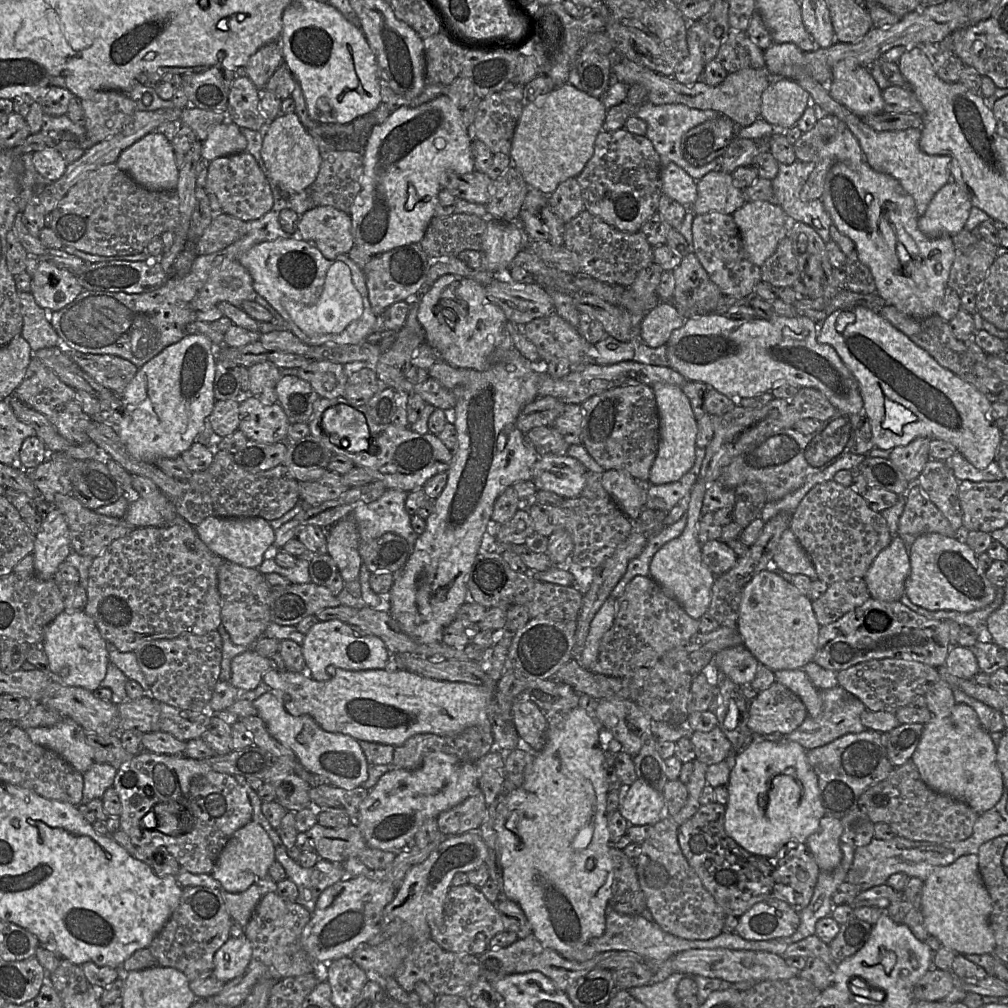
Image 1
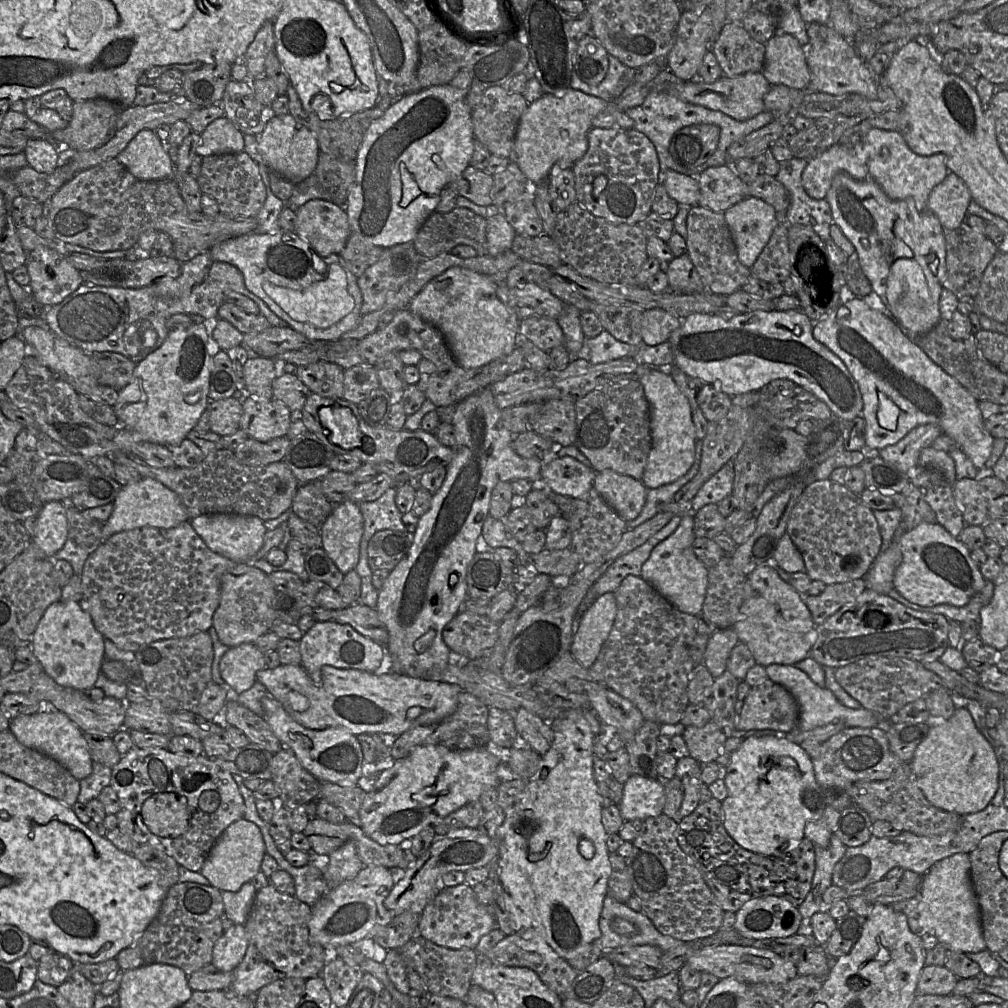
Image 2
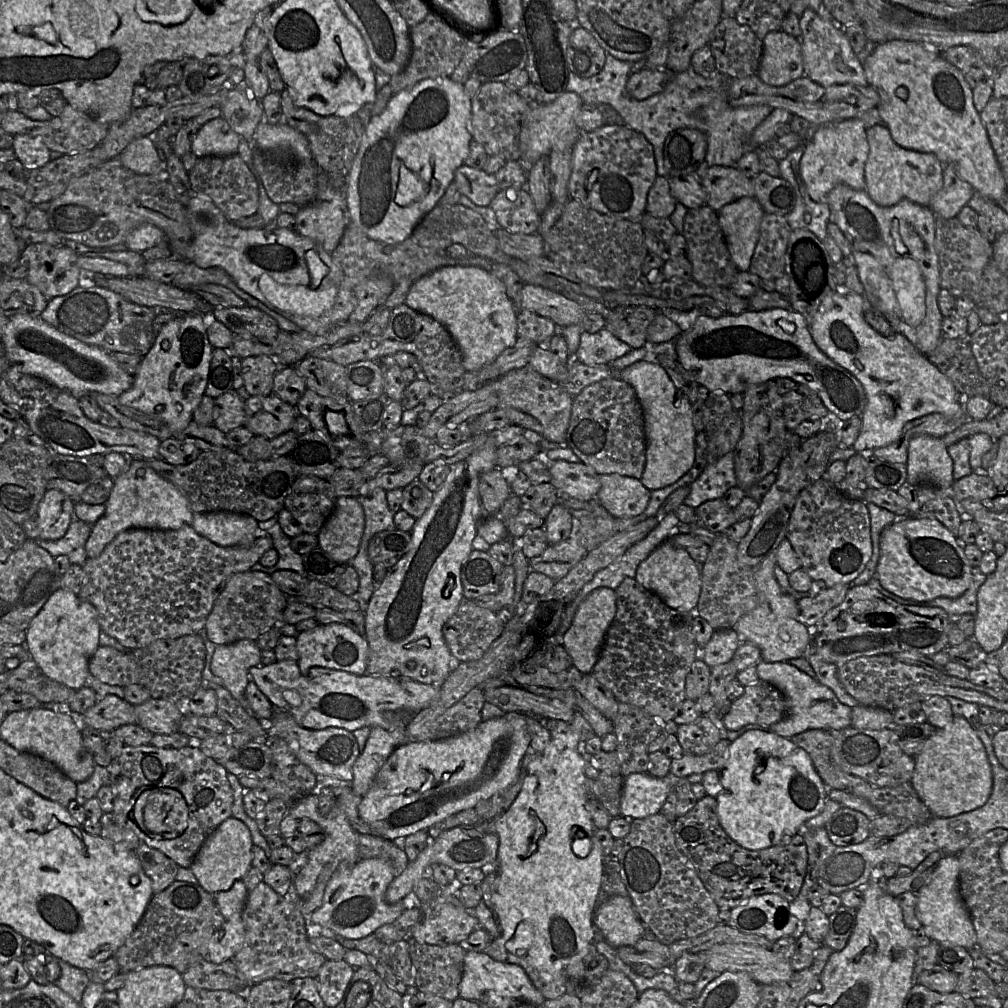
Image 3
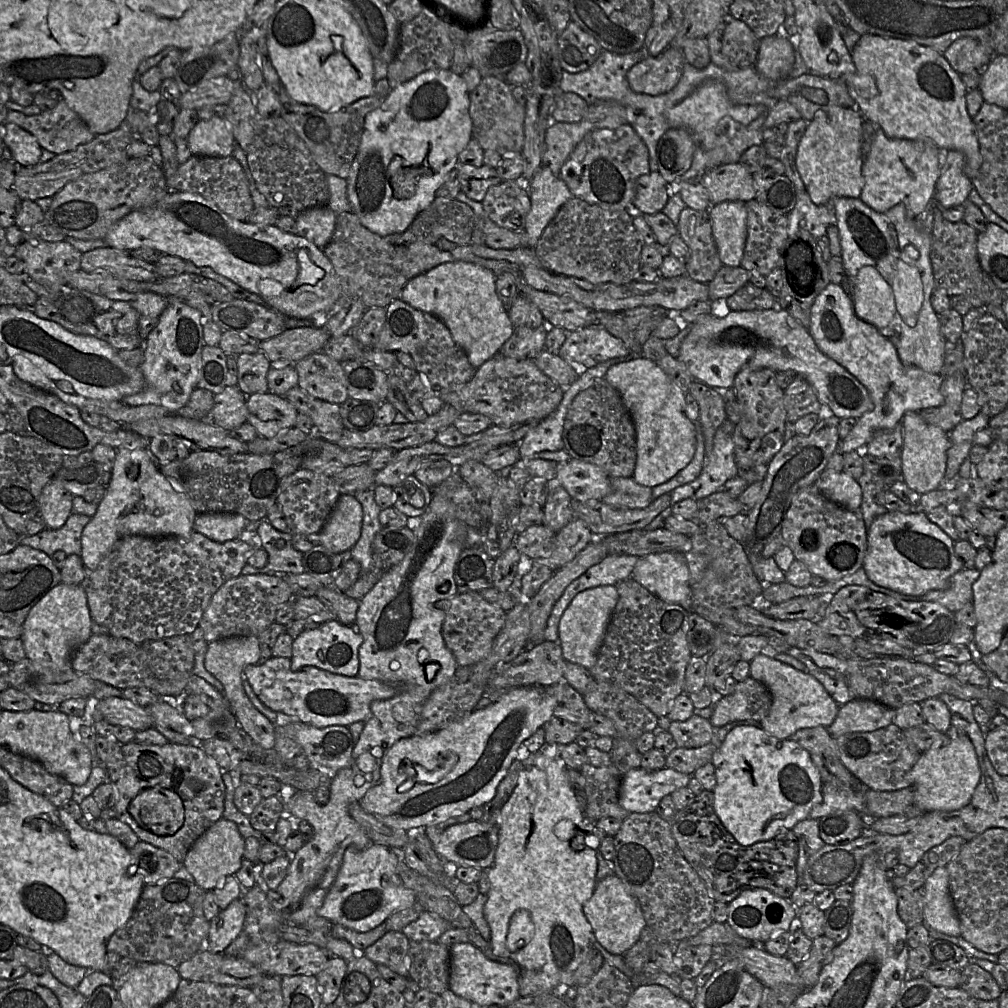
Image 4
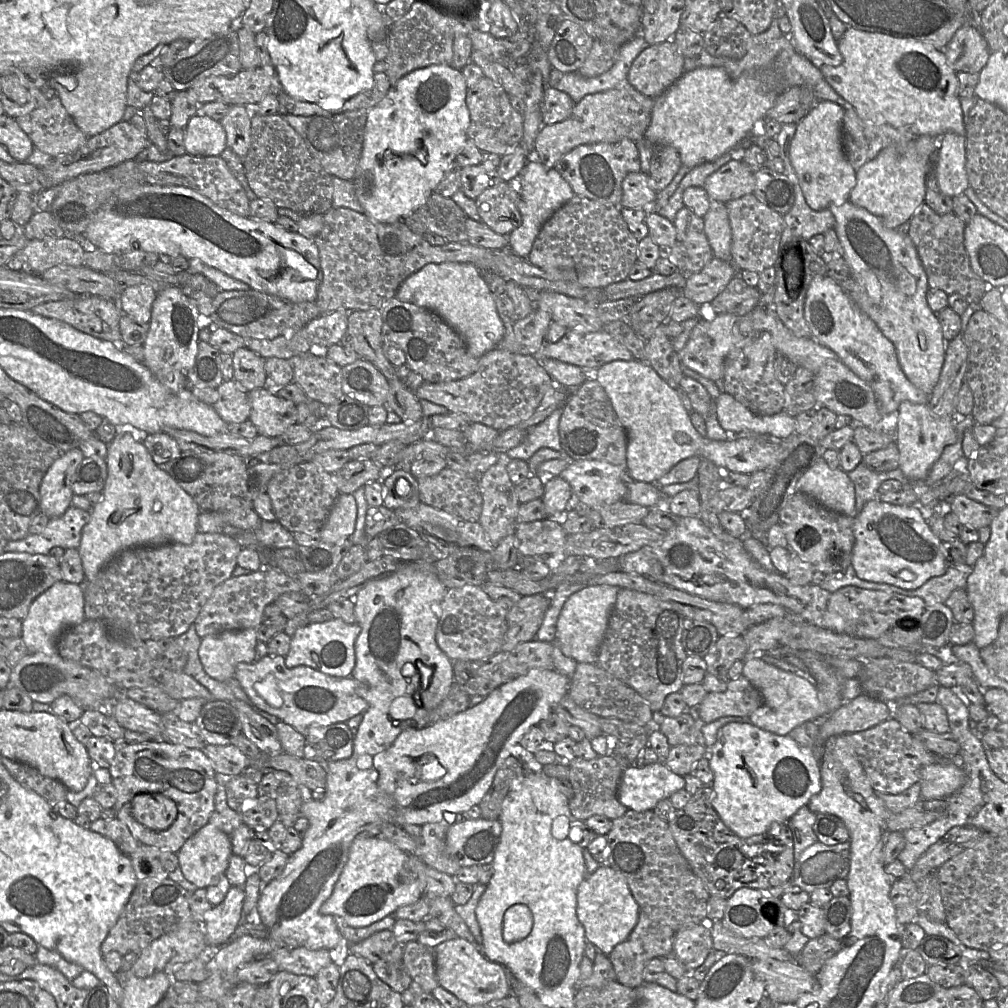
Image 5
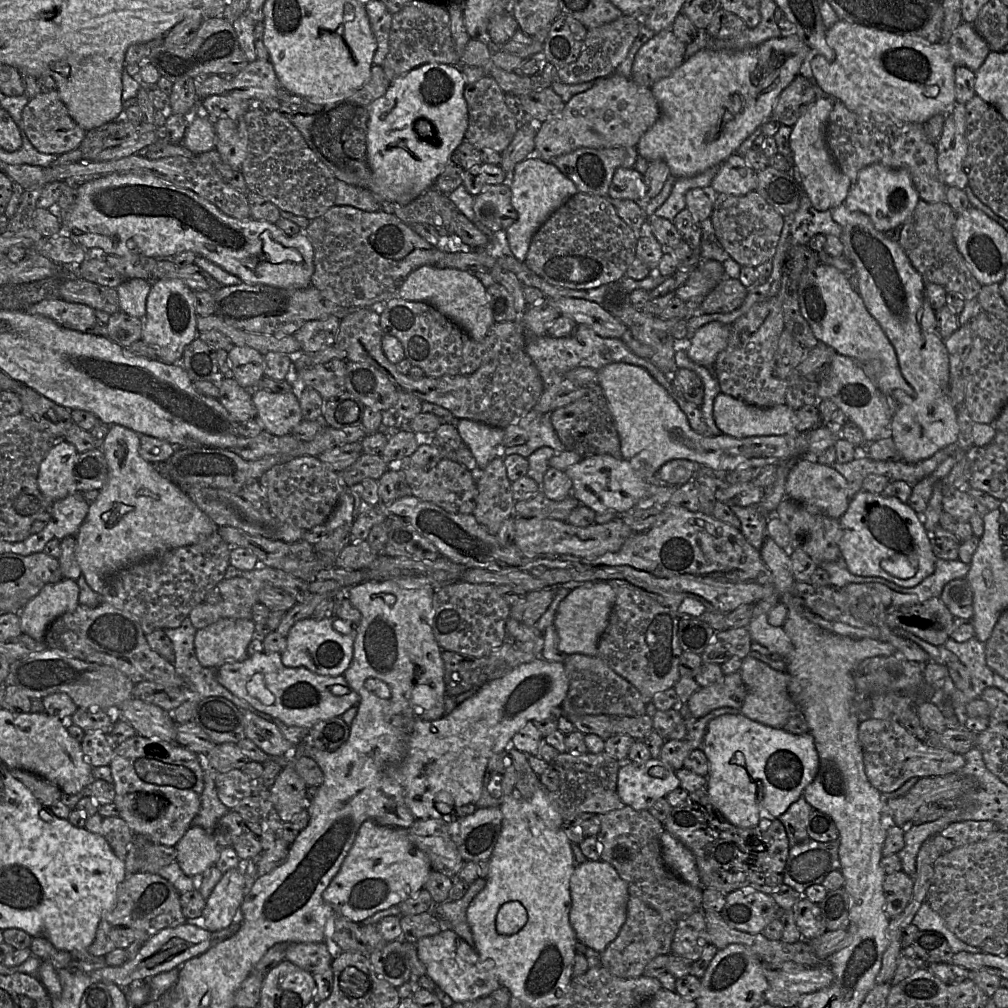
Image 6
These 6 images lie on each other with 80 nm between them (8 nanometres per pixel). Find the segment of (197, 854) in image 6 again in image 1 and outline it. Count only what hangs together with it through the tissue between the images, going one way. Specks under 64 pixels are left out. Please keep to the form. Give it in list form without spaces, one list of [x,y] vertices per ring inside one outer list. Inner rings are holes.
[[[250,821],[229,839],[220,853],[211,875],[228,892],[241,893],[255,884],[259,878],[267,876],[268,870],[275,860],[275,847],[268,833],[260,824]]]

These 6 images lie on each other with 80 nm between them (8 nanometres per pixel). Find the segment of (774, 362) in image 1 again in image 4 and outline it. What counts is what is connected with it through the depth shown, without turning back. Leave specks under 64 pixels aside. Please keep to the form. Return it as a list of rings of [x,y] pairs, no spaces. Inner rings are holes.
[[[772,308],[765,310],[753,310],[753,311],[731,311],[724,317],[717,317],[711,314],[700,315],[695,322],[691,326],[690,332],[684,338],[680,346],[679,356],[677,357],[681,362],[685,364],[693,378],[697,381],[700,381],[710,387],[715,389],[729,389],[733,388],[734,380],[737,373],[744,367],[751,369],[762,369],[769,368],[775,372],[777,371],[793,371],[796,374],[804,377],[814,388],[815,393],[817,395],[818,400],[823,406],[822,411],[831,411],[837,418],[860,418],[864,413],[873,410],[874,404],[871,399],[870,393],[867,388],[855,377],[853,376],[847,369],[845,369],[842,365],[837,363],[835,360],[828,357],[824,354],[817,344],[815,343],[810,332],[801,325],[799,321],[797,321],[794,317],[792,317],[787,311],[780,308]]]

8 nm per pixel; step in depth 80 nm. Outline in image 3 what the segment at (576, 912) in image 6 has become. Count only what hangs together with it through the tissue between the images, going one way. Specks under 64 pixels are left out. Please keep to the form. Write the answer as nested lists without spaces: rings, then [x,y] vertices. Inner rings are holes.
[[[613,895],[599,904],[593,923],[603,940],[614,948],[634,945],[646,933],[644,923],[638,917],[628,895]]]

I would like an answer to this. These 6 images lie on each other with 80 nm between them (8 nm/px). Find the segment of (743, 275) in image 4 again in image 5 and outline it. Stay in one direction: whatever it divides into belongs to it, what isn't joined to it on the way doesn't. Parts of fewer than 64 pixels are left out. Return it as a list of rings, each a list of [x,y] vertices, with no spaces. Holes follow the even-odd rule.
[[[714,257],[701,271],[688,274],[681,294],[698,305],[711,304],[736,276],[737,268],[731,261]]]

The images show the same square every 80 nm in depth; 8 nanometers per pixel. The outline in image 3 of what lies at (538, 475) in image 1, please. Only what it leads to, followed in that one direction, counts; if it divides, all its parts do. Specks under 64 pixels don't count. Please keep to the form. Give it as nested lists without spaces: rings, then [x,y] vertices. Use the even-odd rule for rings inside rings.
[[[556,460],[550,462],[550,483],[560,496],[569,496],[580,501],[596,499],[600,489],[600,475],[583,462]]]

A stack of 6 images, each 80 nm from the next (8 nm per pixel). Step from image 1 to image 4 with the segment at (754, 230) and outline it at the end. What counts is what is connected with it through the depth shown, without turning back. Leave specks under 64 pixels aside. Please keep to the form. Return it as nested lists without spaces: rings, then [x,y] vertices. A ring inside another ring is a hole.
[[[741,201],[722,202],[709,208],[712,234],[721,262],[739,267],[747,239],[747,209]]]

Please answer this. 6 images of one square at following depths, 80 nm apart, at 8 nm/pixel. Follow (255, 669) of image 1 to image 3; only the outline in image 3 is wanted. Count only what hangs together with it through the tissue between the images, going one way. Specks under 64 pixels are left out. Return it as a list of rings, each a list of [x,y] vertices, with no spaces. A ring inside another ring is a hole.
[[[242,639],[236,642],[217,645],[210,664],[215,676],[223,680],[223,686],[241,706],[253,714],[245,695],[250,680],[249,669],[261,663],[261,650],[257,642]]]

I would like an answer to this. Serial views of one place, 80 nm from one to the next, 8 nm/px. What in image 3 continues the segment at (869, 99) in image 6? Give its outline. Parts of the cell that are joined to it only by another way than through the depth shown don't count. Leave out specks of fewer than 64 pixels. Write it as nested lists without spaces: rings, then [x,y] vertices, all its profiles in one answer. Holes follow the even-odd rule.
[[[890,40],[887,42],[876,44],[870,55],[863,63],[868,86],[876,90],[880,97],[880,103],[877,107],[882,123],[889,129],[893,140],[900,146],[916,150],[924,153],[933,153],[943,164],[952,164],[955,167],[957,174],[965,181],[970,183],[975,191],[979,192],[986,198],[998,203],[999,200],[1005,195],[1006,182],[1003,176],[1001,167],[997,161],[995,152],[992,148],[991,142],[988,137],[987,130],[983,125],[980,112],[978,112],[973,103],[973,89],[968,85],[963,77],[963,72],[958,70],[955,66],[946,61],[939,52],[925,47],[923,44],[913,41],[904,40]]]

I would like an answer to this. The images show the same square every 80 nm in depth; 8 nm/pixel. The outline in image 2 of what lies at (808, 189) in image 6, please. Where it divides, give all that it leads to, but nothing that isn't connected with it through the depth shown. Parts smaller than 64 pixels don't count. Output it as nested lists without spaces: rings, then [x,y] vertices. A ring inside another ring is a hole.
[[[862,138],[852,147],[842,143],[834,144],[808,161],[802,174],[803,187],[811,198],[824,199],[834,176],[841,172],[857,181],[870,177],[866,145],[863,145]]]

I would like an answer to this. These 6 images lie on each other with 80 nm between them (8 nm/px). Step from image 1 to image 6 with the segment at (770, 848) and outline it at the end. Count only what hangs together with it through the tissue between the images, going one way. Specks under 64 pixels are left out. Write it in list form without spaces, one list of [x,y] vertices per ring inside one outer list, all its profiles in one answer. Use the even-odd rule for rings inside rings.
[[[724,714],[711,720],[702,751],[708,763],[706,788],[713,807],[733,825],[751,828],[761,819],[778,819],[814,780],[819,757],[810,733],[795,735],[753,721],[743,714]]]

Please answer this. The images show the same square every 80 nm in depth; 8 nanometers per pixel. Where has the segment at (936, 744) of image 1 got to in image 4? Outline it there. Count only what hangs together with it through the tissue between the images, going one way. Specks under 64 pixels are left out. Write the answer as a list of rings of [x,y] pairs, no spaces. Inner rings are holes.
[[[948,730],[949,739],[939,747],[931,747],[920,754],[911,772],[911,787],[914,802],[924,813],[931,811],[959,810],[971,801],[980,781],[981,770],[975,748],[964,733],[953,734]]]

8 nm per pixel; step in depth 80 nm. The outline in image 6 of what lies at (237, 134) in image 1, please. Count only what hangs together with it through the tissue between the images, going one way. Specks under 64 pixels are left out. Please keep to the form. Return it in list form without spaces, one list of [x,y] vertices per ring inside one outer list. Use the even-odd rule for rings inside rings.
[[[206,115],[190,117],[184,138],[179,144],[195,155],[213,150],[216,144],[213,121]]]

